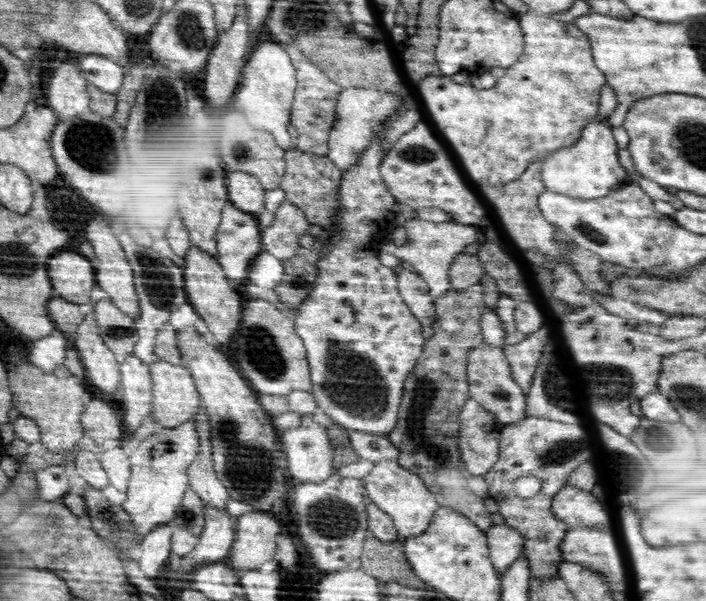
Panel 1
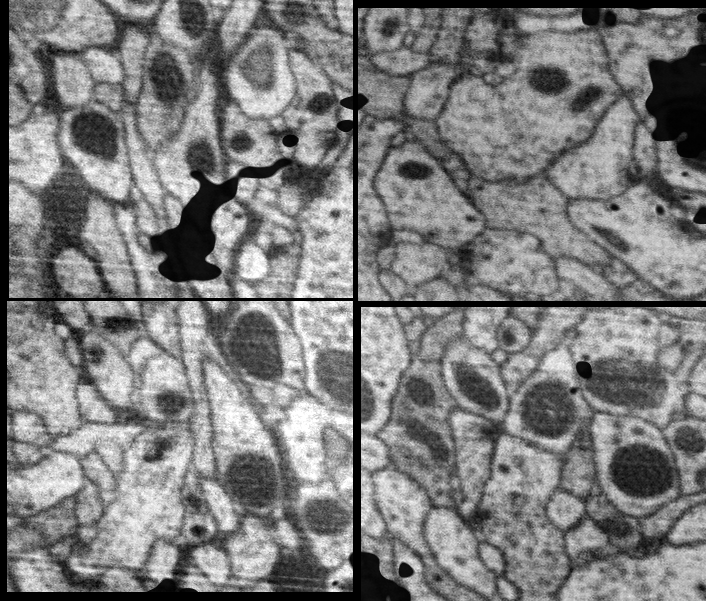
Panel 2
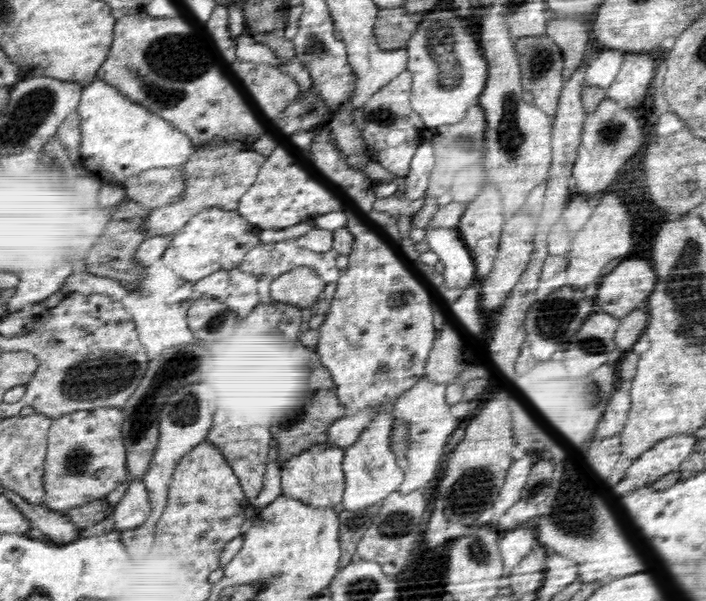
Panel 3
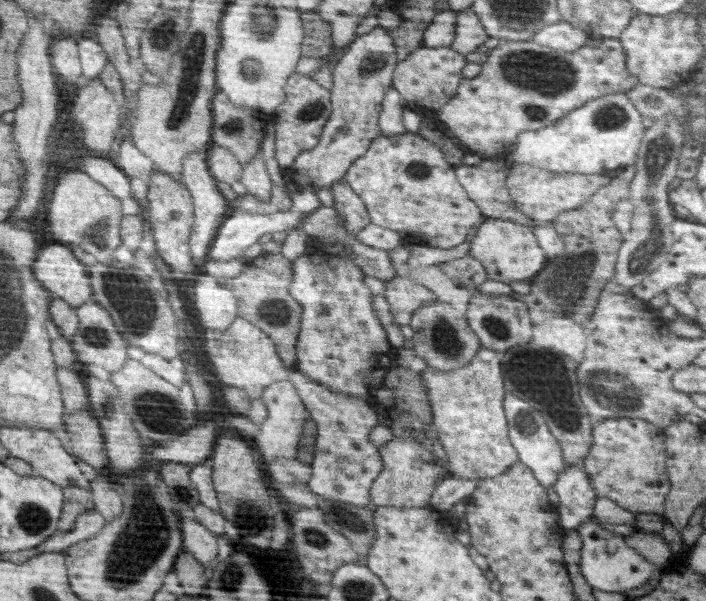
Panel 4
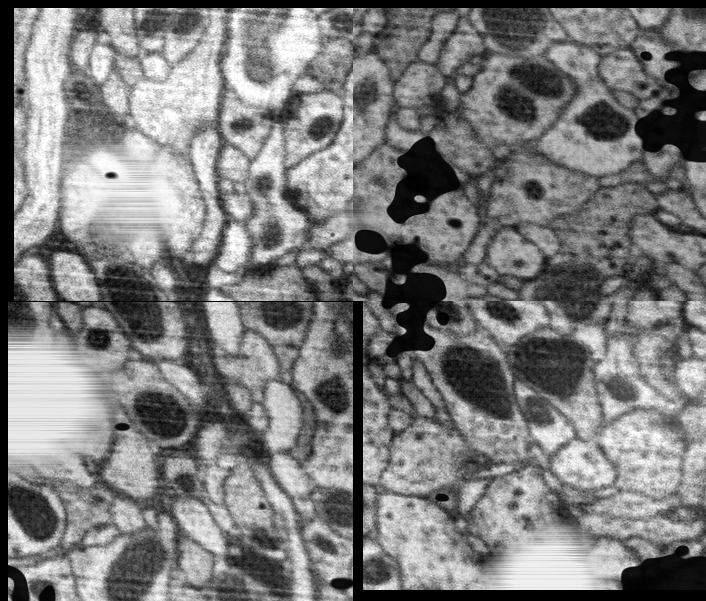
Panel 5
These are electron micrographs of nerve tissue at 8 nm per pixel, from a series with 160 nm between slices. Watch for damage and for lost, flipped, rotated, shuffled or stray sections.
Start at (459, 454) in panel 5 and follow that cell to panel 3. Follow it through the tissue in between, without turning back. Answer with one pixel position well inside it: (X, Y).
(314, 476)

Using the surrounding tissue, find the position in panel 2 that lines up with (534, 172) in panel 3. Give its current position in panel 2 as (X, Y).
(168, 159)

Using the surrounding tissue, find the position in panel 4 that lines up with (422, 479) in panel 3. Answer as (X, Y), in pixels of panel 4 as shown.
(294, 488)

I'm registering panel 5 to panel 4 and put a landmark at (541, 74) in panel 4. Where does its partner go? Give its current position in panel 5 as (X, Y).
(540, 81)

